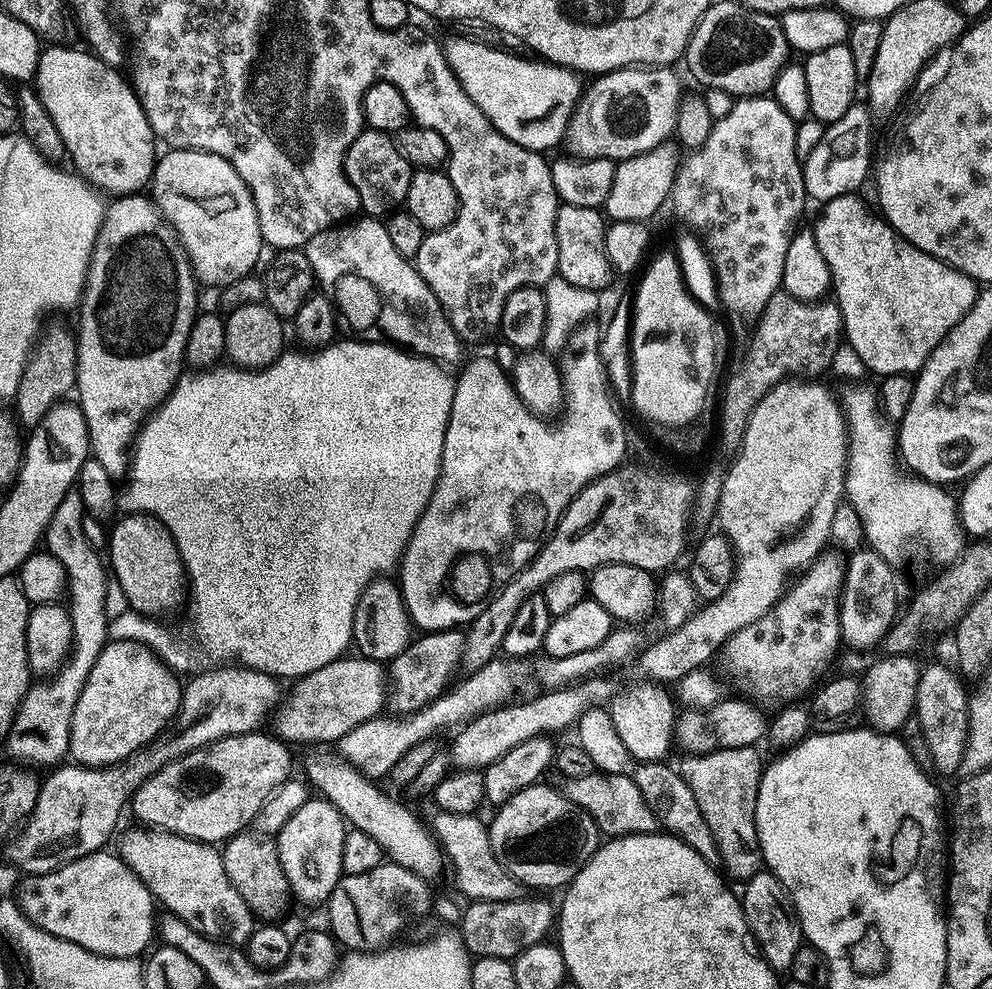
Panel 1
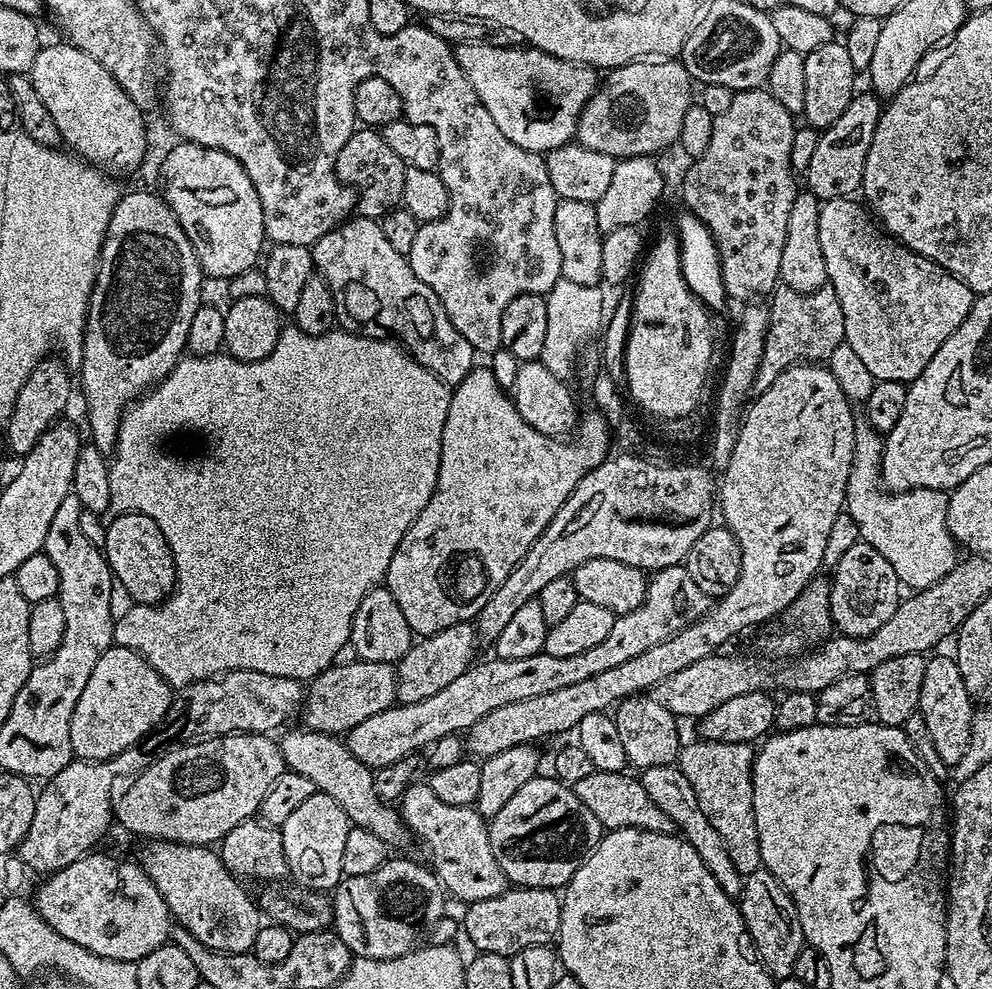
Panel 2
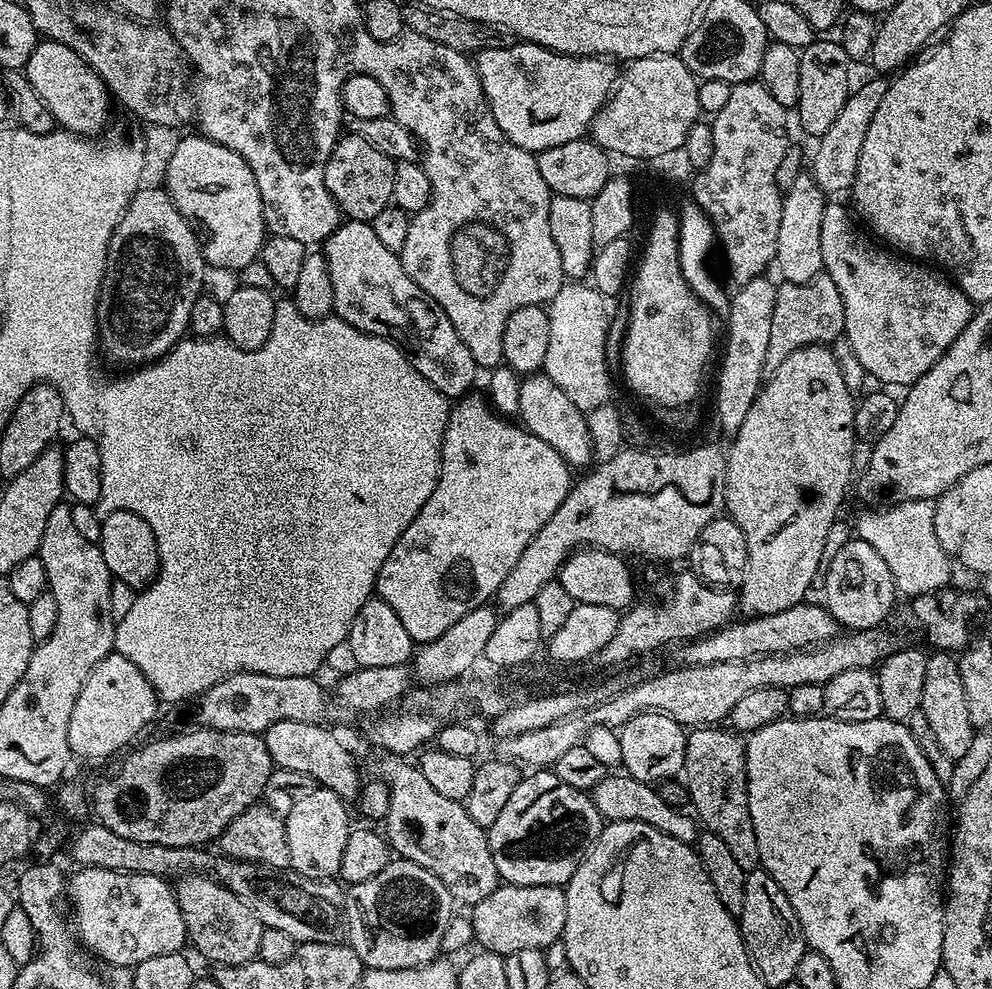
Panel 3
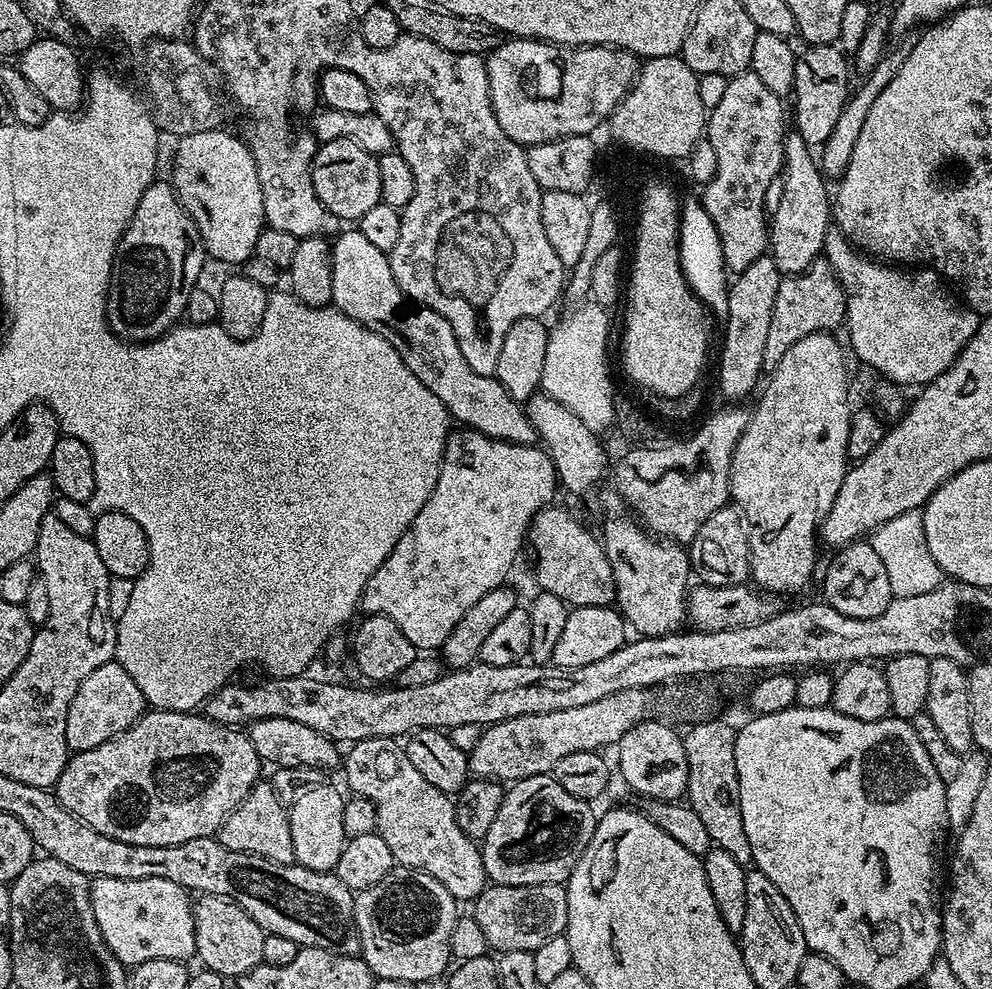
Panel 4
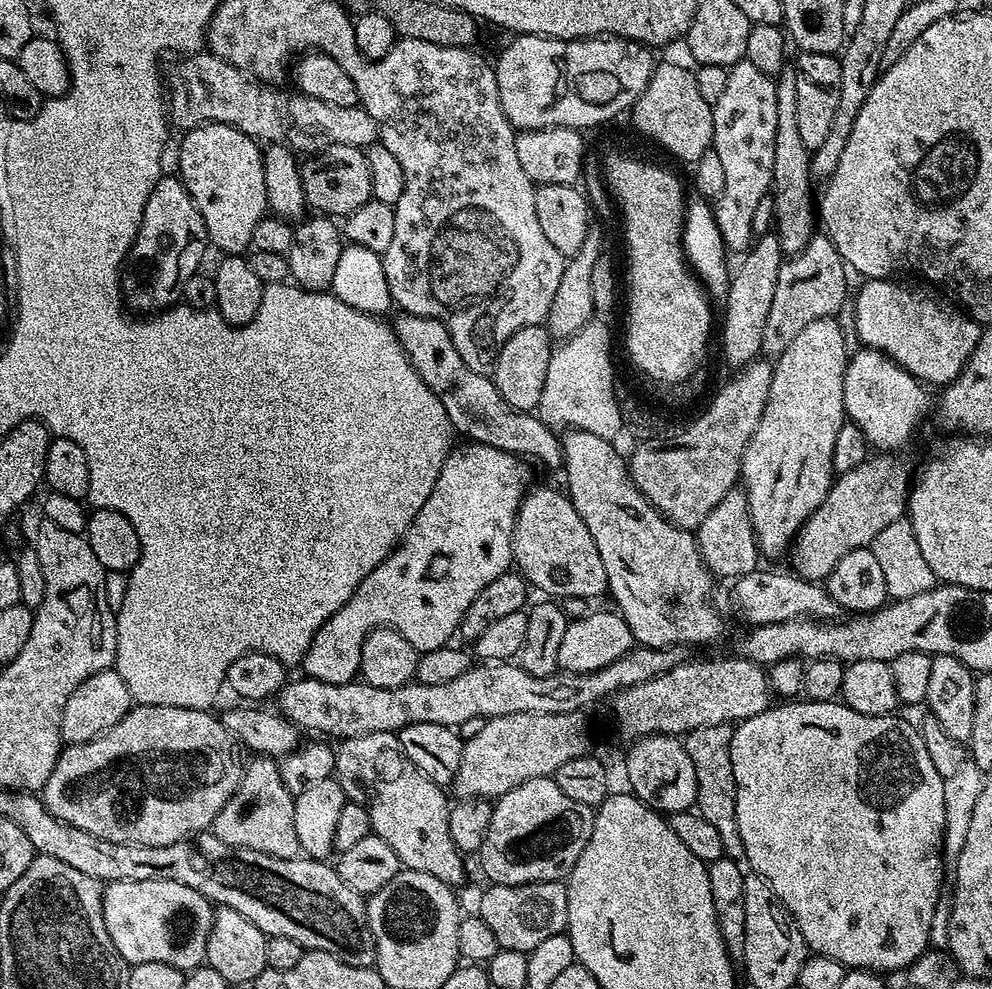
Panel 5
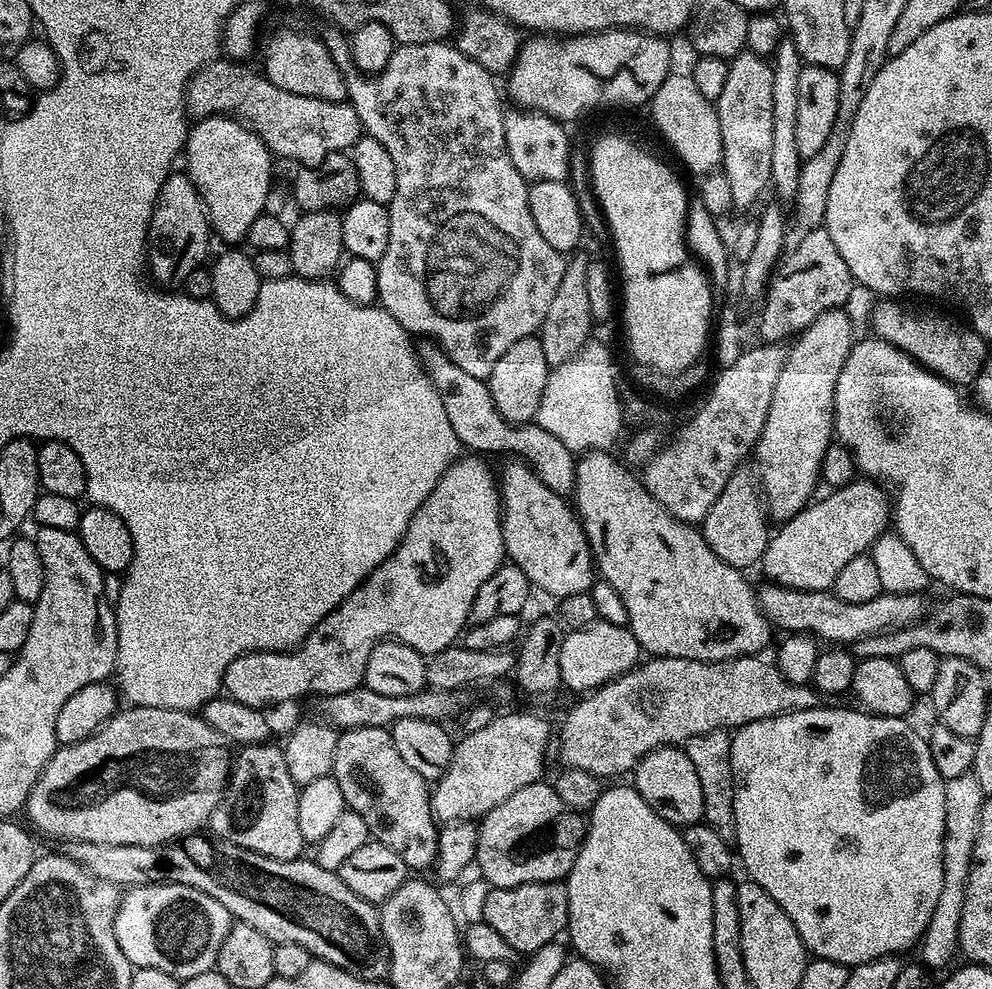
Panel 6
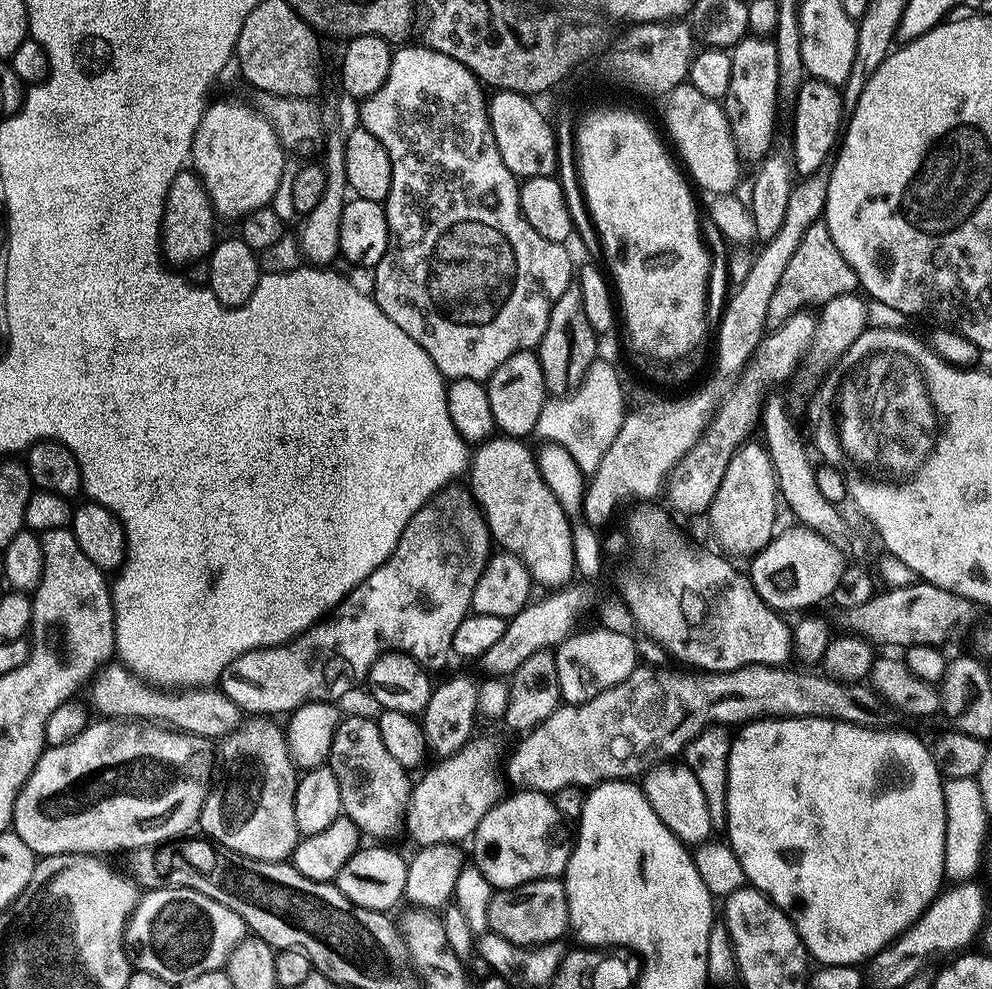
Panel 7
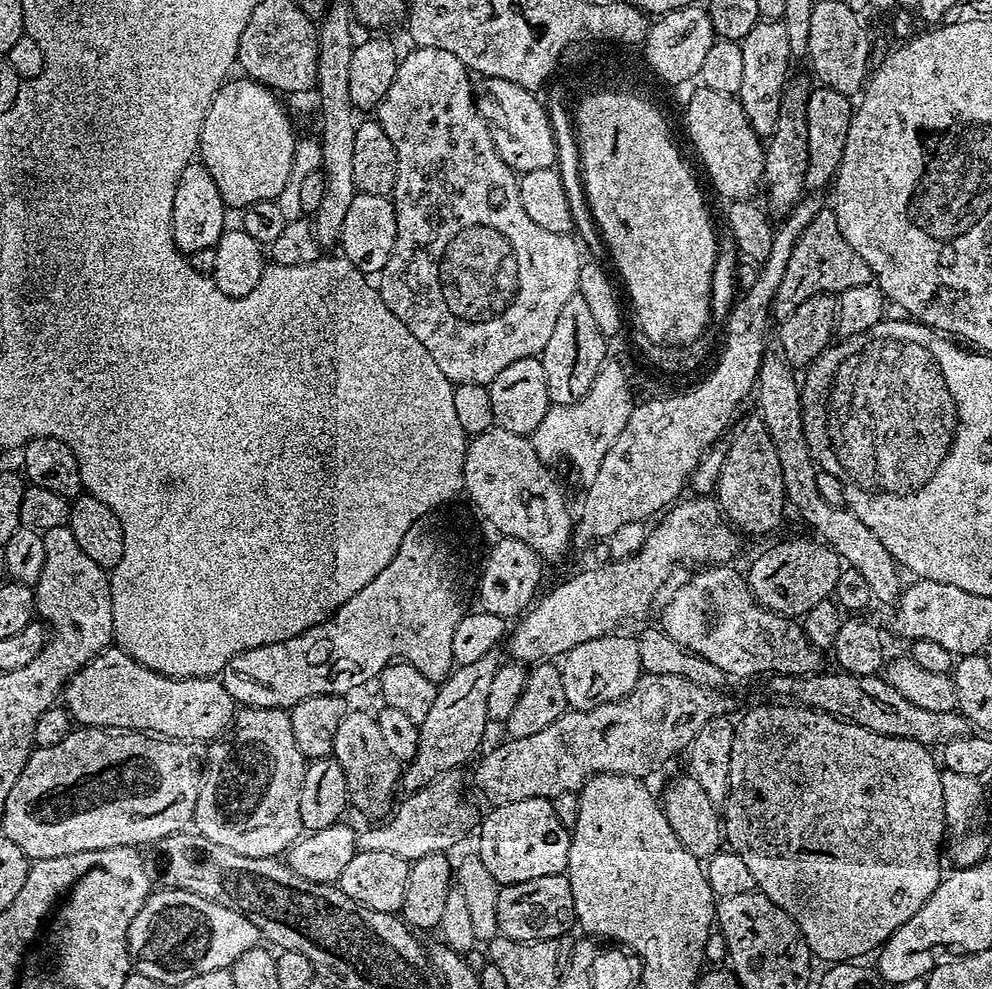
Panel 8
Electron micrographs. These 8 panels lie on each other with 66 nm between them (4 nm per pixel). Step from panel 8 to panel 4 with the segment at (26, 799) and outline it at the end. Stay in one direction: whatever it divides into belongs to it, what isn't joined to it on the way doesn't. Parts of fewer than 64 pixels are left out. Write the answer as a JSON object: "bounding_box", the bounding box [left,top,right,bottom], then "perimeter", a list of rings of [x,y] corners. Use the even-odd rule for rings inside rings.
{"bounding_box":[54,710,262,846],"perimeter":[[[148,710],[131,728],[102,742],[102,746],[94,746],[94,750],[69,755],[68,764],[57,778],[54,791],[63,808],[70,810],[70,814],[74,814],[82,822],[86,822],[86,826],[98,830],[98,834],[106,834],[106,838],[118,838],[118,842],[130,842],[134,846],[174,846],[182,842],[190,842],[194,838],[215,837],[219,833],[222,822],[243,802],[246,794],[250,794],[250,790],[261,779],[260,768],[262,769],[260,755],[254,750],[248,735],[239,727],[219,724],[217,720],[209,720],[204,714]]]}

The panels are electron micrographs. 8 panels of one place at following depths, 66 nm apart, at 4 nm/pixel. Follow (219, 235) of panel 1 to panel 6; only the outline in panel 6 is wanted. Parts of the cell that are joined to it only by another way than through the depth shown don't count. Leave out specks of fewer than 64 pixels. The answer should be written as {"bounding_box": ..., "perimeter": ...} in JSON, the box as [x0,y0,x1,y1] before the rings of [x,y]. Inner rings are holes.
{"bounding_box":[182,116,274,246],"perimeter":[[[207,116],[204,120],[197,120],[188,129],[188,139],[185,140],[182,149],[182,160],[188,163],[188,168],[186,167],[186,174],[192,180],[192,185],[198,190],[200,199],[203,200],[205,209],[208,213],[208,223],[210,225],[211,231],[216,232],[225,240],[225,245],[236,246],[239,240],[243,241],[247,237],[248,231],[250,230],[250,225],[254,223],[254,218],[265,215],[266,209],[264,208],[268,204],[268,191],[272,188],[272,163],[274,163],[274,157],[271,152],[269,152],[267,146],[262,142],[262,138],[257,134],[257,132],[251,132],[245,124],[241,124],[239,120],[233,120],[230,116]]]}

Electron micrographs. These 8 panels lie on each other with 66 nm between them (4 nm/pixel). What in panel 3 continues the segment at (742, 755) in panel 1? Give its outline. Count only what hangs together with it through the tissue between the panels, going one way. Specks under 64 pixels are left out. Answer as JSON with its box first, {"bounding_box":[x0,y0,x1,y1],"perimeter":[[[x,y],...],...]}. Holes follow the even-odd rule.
{"bounding_box":[682,726,760,870],"perimeter":[[[705,726],[691,729],[687,738],[682,783],[688,789],[691,807],[696,807],[695,815],[699,823],[722,838],[722,843],[730,849],[738,866],[745,870],[757,867],[760,855],[748,805],[745,737],[724,726]]]}

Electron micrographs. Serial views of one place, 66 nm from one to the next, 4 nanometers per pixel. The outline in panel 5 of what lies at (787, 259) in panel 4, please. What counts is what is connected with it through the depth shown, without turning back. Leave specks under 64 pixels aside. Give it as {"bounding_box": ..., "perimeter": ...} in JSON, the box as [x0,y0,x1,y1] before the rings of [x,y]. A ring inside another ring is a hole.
{"bounding_box":[770,66,818,258],"perimeter":[[[785,66],[780,75],[775,77],[775,81],[778,94],[778,134],[774,134],[770,204],[772,200],[772,208],[776,211],[774,235],[778,238],[785,257],[789,258],[803,251],[812,241],[818,228],[818,208],[814,203],[814,196],[812,200],[814,177],[810,149],[802,146],[802,137],[798,134],[798,82],[795,67]]]}

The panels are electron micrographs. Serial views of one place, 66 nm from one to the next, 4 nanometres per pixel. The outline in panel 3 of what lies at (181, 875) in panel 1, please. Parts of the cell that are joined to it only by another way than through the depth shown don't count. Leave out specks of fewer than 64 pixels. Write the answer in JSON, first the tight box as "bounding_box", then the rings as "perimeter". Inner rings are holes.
{"bounding_box":[174,874,265,965],"perimeter":[[[185,874],[175,881],[174,891],[190,944],[206,959],[212,960],[213,965],[241,964],[257,959],[265,926],[242,898],[208,874]]]}

